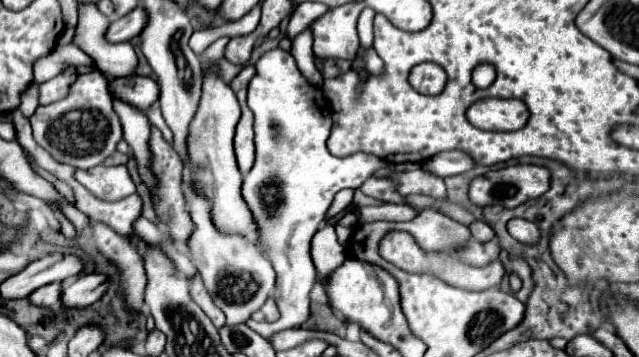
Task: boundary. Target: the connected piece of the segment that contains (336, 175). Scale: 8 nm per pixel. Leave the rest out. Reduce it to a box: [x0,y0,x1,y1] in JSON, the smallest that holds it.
[243,48,387,341]

